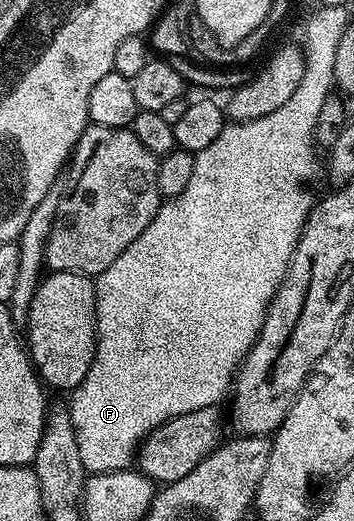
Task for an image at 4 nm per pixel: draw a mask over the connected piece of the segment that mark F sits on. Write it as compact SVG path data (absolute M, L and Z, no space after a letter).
M309 77L307 81L298 84L294 96L290 96L290 100L282 104L282 108L274 108L274 112L258 120L225 125L218 140L214 140L214 144L210 144L204 150L195 151L194 173L190 175L186 188L178 197L167 199L158 208L154 220L146 224L142 236L138 236L138 240L134 240L134 244L130 244L130 248L126 248L126 252L122 252L122 256L118 256L118 260L114 260L114 264L110 264L110 268L103 270L95 279L96 351L90 364L90 372L86 372L86 380L82 380L82 384L78 384L70 394L72 423L78 436L78 452L82 452L82 464L89 475L129 469L137 457L140 443L148 437L150 431L165 426L171 418L177 418L186 412L194 412L198 408L223 403L223 398L225 401L229 397L236 371L244 363L244 357L248 355L252 345L258 340L268 306L290 268L294 248L298 248L302 228L314 205L314 197L312 198L311 192L308 191L308 185L316 174L317 147L314 145L314 139L318 112L322 109L324 99L330 94L329 79L324 78Z

